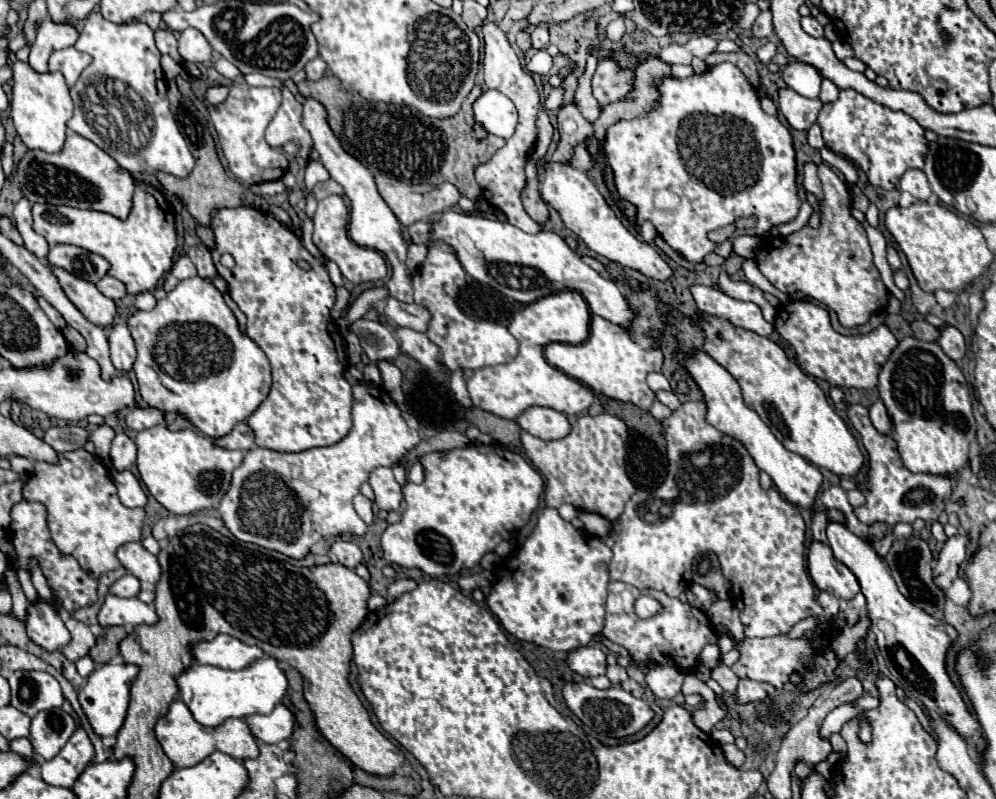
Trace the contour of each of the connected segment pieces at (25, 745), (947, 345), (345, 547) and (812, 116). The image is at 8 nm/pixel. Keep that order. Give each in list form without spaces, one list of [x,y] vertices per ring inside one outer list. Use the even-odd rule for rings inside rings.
[[[15,738],[15,740],[11,740],[11,742],[9,742],[9,746],[11,746],[11,750],[13,750],[13,752],[19,752],[21,756],[27,756],[29,760],[33,760],[33,756],[35,756],[33,746],[31,746],[29,738]]]
[[[945,326],[945,330],[941,330],[941,336],[939,336],[937,342],[939,342],[939,346],[943,348],[943,352],[951,360],[959,362],[965,356],[965,340],[963,340],[963,334],[957,328]]]
[[[339,540],[331,546],[331,552],[339,558],[339,562],[347,568],[357,568],[363,562],[363,552],[357,544],[347,542],[347,540]]]
[[[791,88],[779,90],[779,110],[795,130],[809,130],[811,124],[817,122],[817,114],[821,110],[821,100],[811,100],[791,92]]]

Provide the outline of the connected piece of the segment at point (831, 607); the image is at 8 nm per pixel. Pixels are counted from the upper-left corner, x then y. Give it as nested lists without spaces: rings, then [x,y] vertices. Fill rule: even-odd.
[[[821,592],[821,594],[817,596],[817,602],[821,604],[825,616],[835,616],[835,614],[839,612],[839,598],[835,598],[835,596],[829,594],[829,592]]]

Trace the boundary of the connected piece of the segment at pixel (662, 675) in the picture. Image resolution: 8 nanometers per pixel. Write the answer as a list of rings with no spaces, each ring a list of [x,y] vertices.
[[[653,664],[645,680],[657,698],[675,698],[683,686],[683,672],[675,666]]]

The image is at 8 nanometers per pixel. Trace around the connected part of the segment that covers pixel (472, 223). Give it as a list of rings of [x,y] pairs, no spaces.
[[[441,212],[431,226],[429,242],[411,244],[407,254],[407,268],[415,272],[425,260],[429,246],[433,242],[443,242],[453,248],[463,270],[481,284],[489,284],[507,298],[513,298],[521,304],[531,304],[543,296],[557,294],[563,290],[573,290],[583,296],[591,312],[603,316],[615,324],[629,326],[633,312],[627,308],[625,296],[619,292],[619,286],[611,280],[599,276],[589,268],[553,230],[541,230],[539,234],[527,234],[515,228],[509,222],[497,222],[483,218],[479,212]]]

